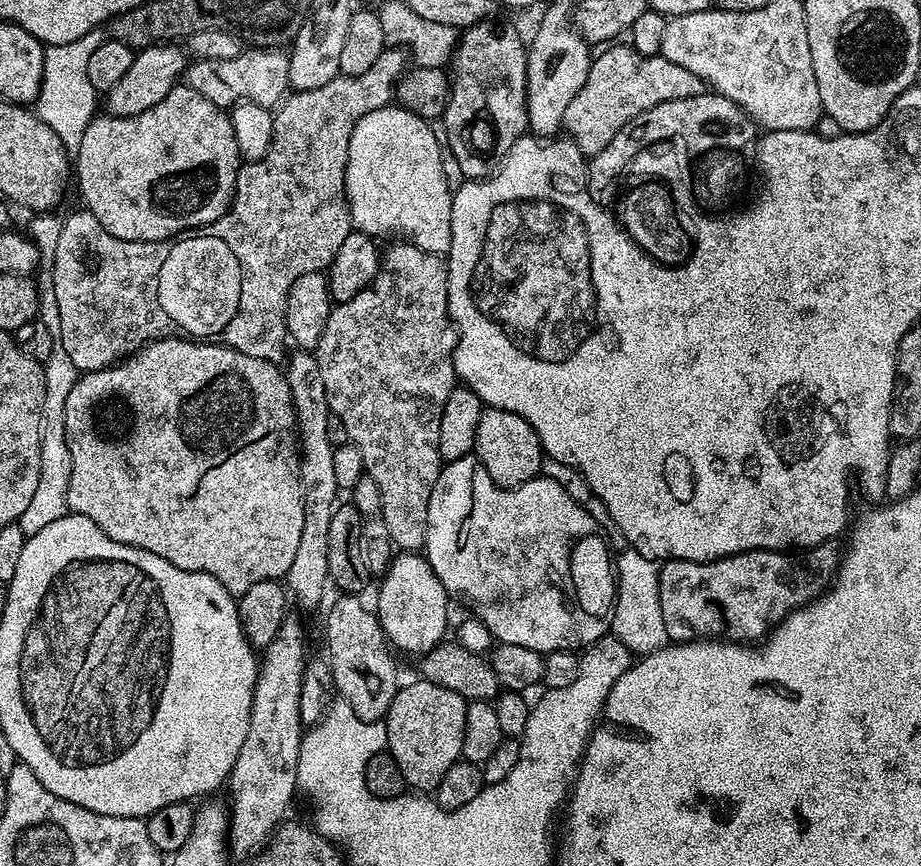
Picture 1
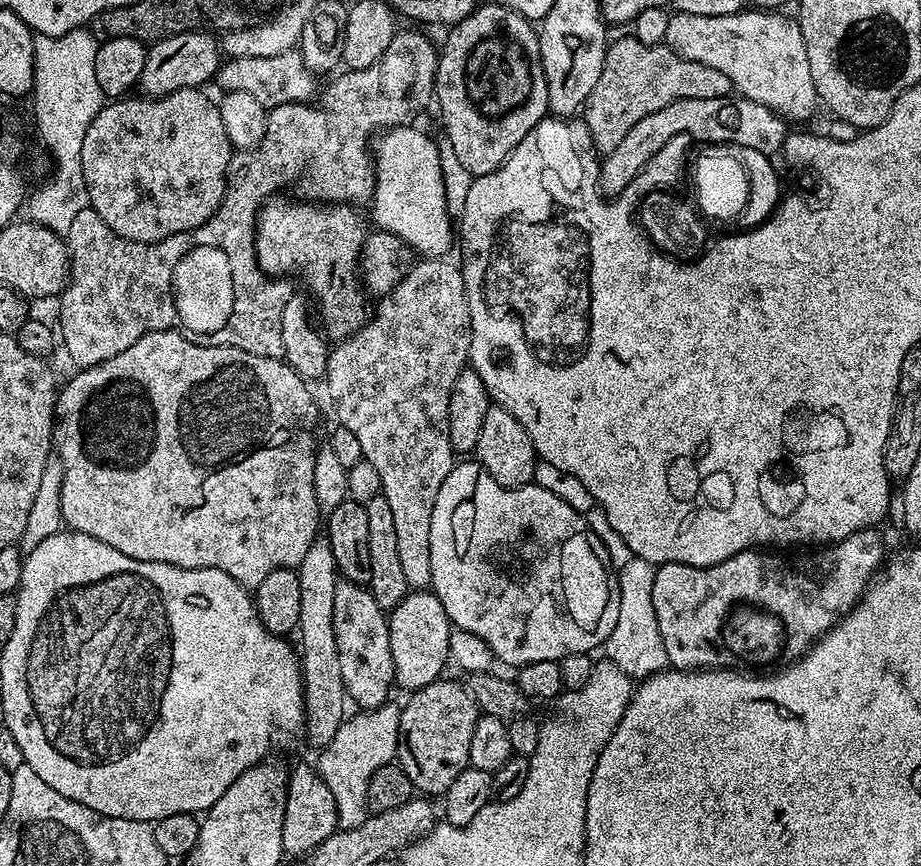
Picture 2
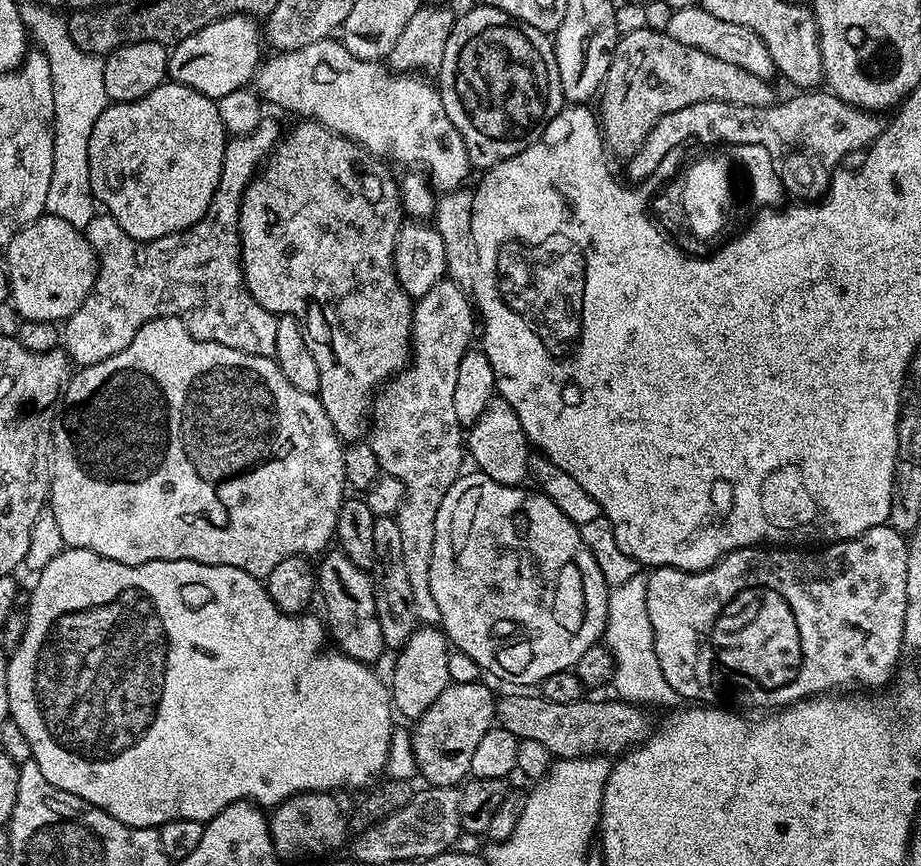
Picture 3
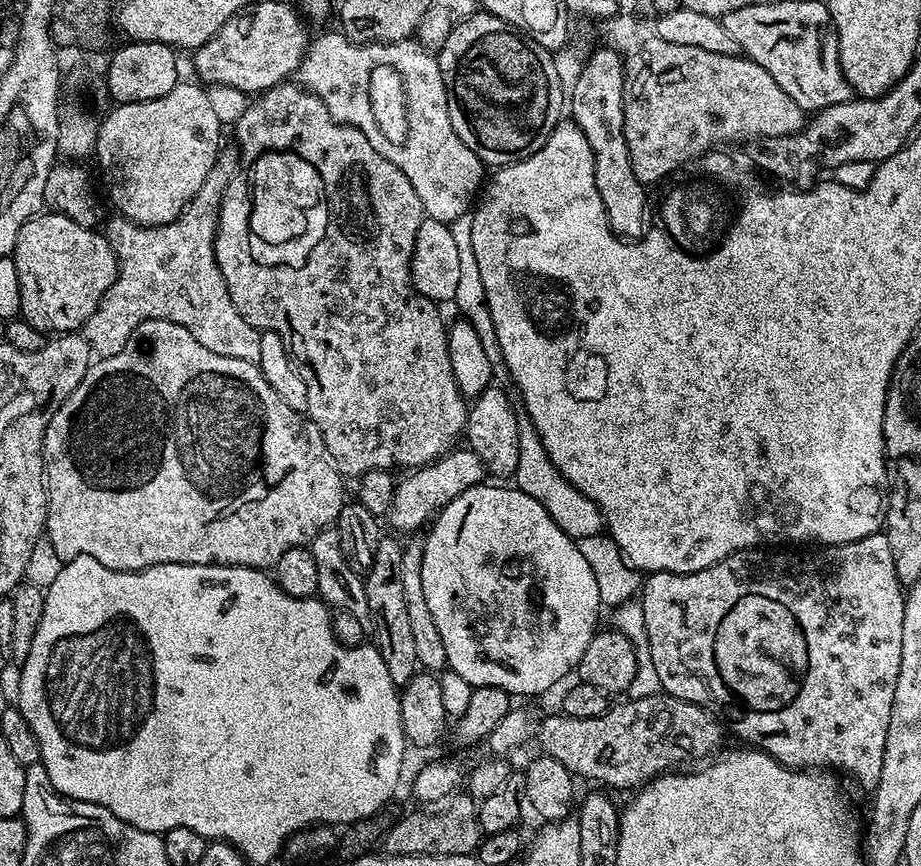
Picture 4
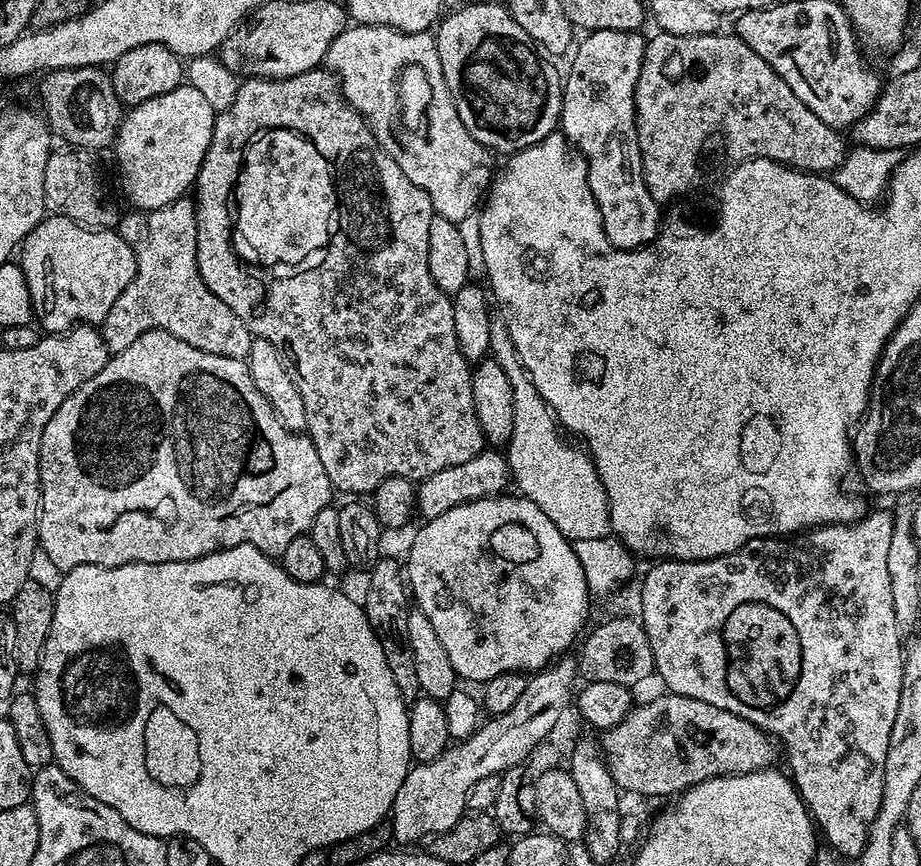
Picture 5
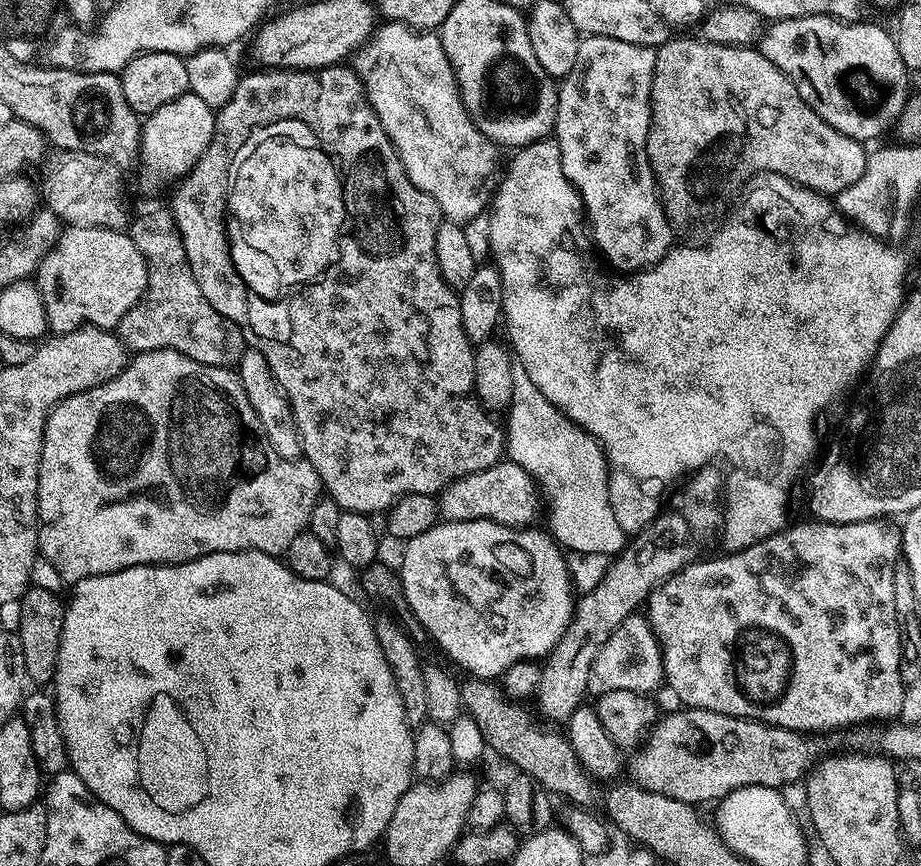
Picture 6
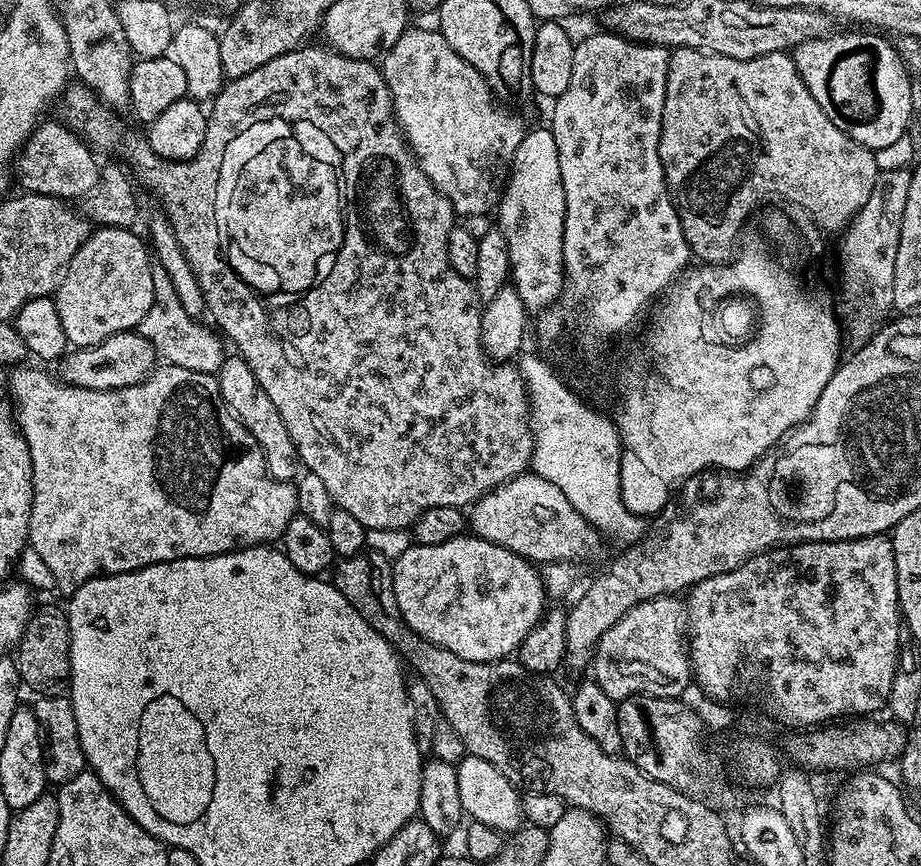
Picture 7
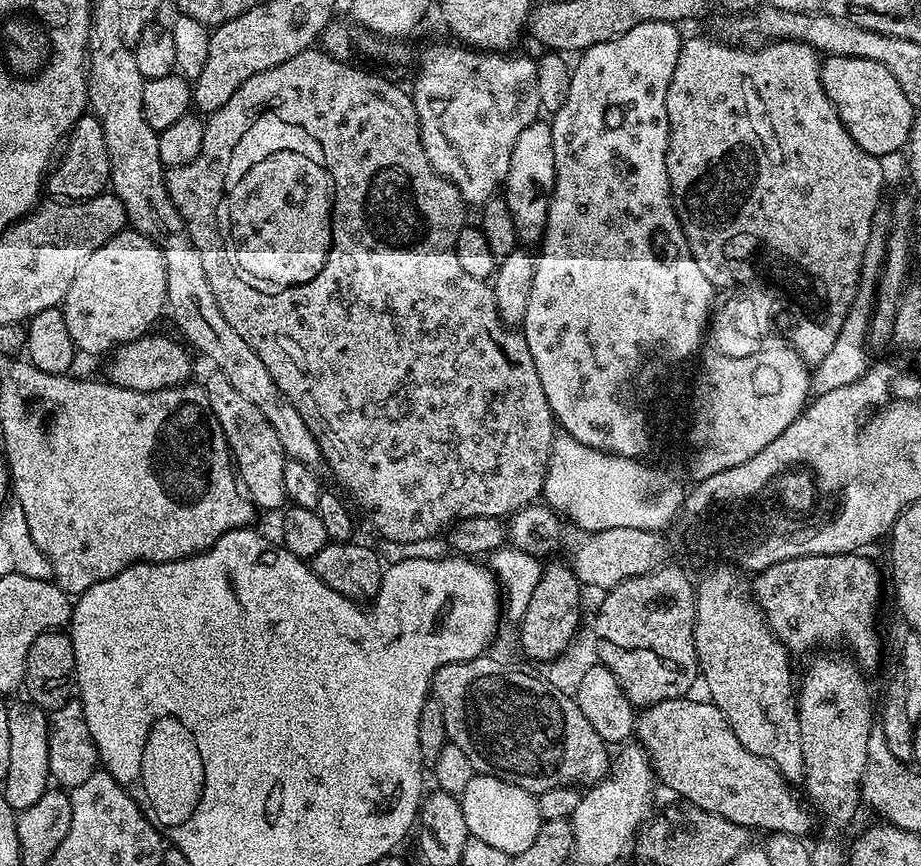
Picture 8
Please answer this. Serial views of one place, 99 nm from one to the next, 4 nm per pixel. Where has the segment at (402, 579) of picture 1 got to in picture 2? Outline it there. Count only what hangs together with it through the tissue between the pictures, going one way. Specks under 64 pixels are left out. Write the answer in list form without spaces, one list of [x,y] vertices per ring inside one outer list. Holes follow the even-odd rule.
[[[412,590],[400,597],[398,606],[387,613],[388,633],[390,634],[390,654],[396,667],[396,684],[399,687],[415,690],[430,682],[441,679],[444,663],[449,663],[449,646],[453,629],[442,602],[432,590]]]

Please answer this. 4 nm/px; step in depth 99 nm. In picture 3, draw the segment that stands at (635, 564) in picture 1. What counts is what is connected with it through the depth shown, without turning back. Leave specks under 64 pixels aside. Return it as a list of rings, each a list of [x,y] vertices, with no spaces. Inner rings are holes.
[[[639,574],[613,587],[608,594],[608,621],[602,640],[618,665],[618,675],[614,680],[615,695],[624,703],[637,706],[677,703],[676,692],[670,682],[666,682],[662,666],[658,666],[658,650],[654,650],[654,626],[650,626],[650,614],[646,611],[647,585],[647,575]]]

